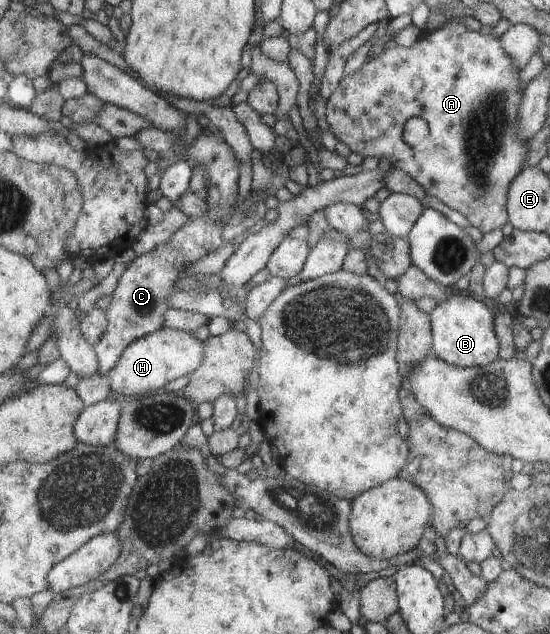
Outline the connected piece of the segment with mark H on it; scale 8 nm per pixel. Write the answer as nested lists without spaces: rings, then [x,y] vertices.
[[[166,327],[129,346],[121,362],[109,374],[112,393],[123,399],[137,399],[164,392],[176,378],[190,378],[204,364],[205,358],[205,344],[194,333]]]

